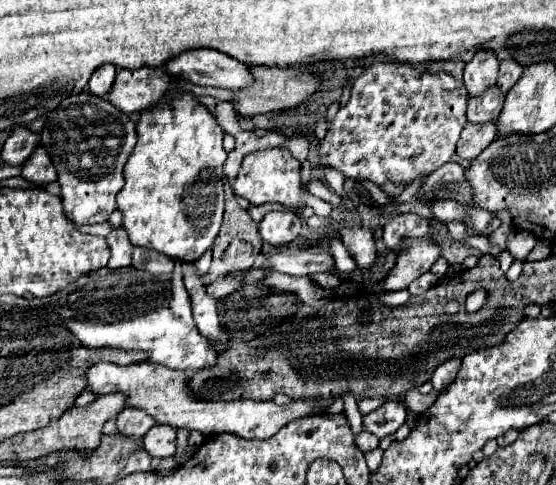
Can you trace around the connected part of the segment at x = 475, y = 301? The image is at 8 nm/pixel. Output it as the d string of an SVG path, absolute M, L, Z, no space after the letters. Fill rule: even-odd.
M476 290L474 294L470 294L470 296L466 298L466 310L468 310L468 312L476 312L484 302L486 302L484 290Z

